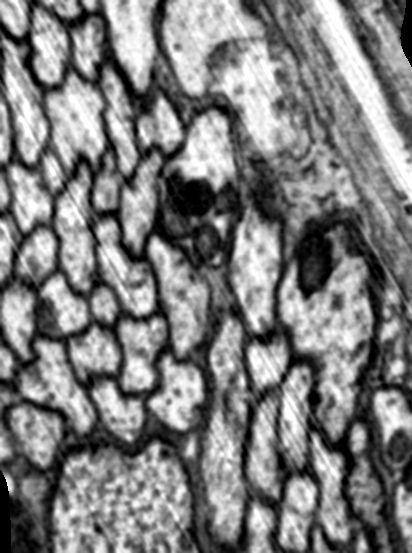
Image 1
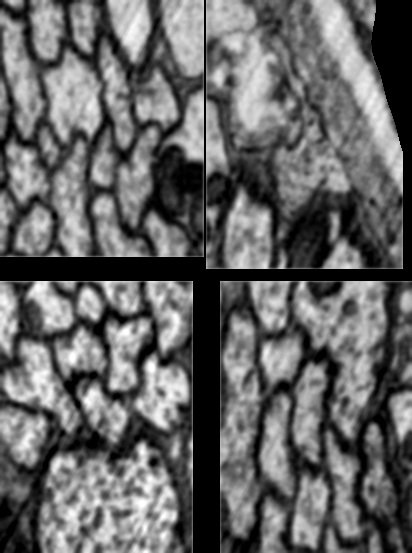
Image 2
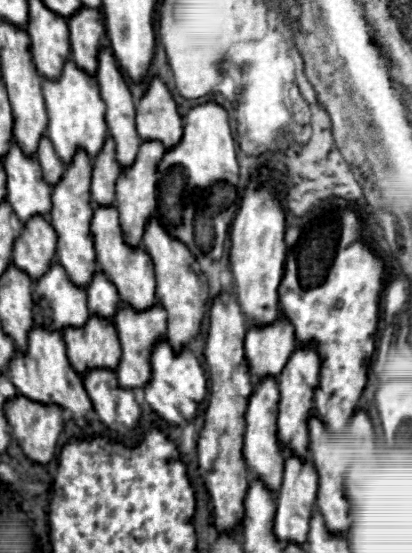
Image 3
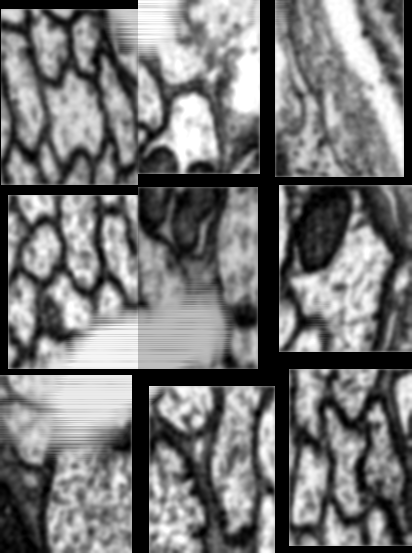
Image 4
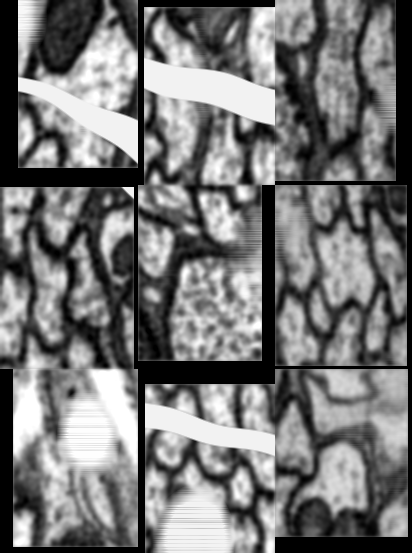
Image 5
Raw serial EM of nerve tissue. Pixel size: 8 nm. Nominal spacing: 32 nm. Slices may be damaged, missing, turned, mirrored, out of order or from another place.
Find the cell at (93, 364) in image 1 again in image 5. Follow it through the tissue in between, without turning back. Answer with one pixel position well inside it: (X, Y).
(236, 540)

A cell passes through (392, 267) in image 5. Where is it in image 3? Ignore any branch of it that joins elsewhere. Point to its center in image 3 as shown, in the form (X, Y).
(114, 91)

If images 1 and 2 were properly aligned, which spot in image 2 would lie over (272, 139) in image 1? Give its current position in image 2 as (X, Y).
(263, 131)

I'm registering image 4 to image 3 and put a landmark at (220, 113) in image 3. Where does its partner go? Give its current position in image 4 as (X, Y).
(204, 102)

